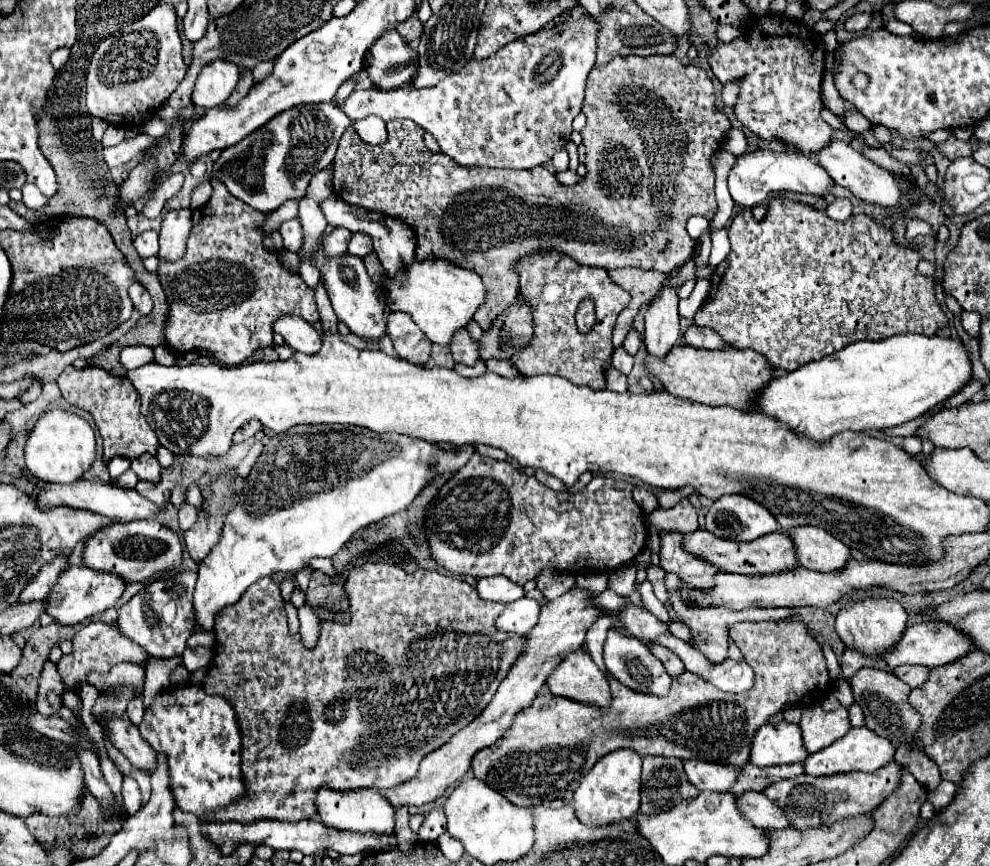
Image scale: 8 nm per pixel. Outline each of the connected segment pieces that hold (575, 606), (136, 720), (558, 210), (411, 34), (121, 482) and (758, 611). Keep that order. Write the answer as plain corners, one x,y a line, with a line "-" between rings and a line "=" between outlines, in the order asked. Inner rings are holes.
572,588
564,596
542,606
538,624
526,634
524,652
520,654
518,662
514,662
514,666
510,668
506,678
500,682
494,700
480,712
480,716
476,716
466,728
462,728
456,736
452,736
444,746
440,746
438,750
428,754
422,760
418,774
412,780
408,780
400,786
394,786
396,790
392,788
392,790
382,792
392,802
392,806
400,806
400,802
404,802
406,806
422,806
426,802
432,802
448,786
452,786
454,782
458,782
460,778
466,776
476,752
496,744
502,738
502,734
512,726
512,720
516,718
516,714
520,710
526,710
532,704
532,700
542,690
544,680
550,674
552,666
556,666
564,658
564,654
578,650
584,644
586,630
602,614
600,608
592,606
592,602
590,602
592,598
594,596
588,594
586,590
-
398,794
400,794
400,798
398,798
=
134,698
128,702
128,718
132,724
140,724
142,722
142,714
144,714
144,706
142,706
142,700
140,698
=
616,56
610,64
606,64
604,68
592,70
586,82
586,98
584,98
584,106
582,112
586,114
588,122
584,126
584,130
580,132
584,138
584,146
586,146
586,176
582,178
582,182
578,182
576,186
562,186
556,184
556,176
550,176
548,168
536,166
532,170
498,170
498,168
466,168
460,166
456,162
452,162
452,158
448,158
446,154
434,154
424,146
424,130
414,124
412,120
392,120
388,122
388,140
380,146
372,146
366,144
364,140
358,138
358,132
354,128
350,128
348,132
342,134
342,140
338,144
338,152
336,158
332,162
332,176
334,176
334,192
338,198
342,198
344,202
352,204
352,206
362,206
366,210
374,210
374,212
382,212
388,214
392,218
400,218
404,220
408,226
412,226
416,230
416,256
418,258
426,258
426,256
436,256
436,258
448,258
452,264
460,266
460,268
468,268
476,274
480,274
486,290
488,290
488,302
484,302
484,306
480,306
480,310
475,312
473,319
477,324
480,324
482,330
490,328
492,320
514,302
514,292
518,290
518,278
516,278
516,262
520,262
520,258
524,258
526,254
536,254
536,252
544,252
544,250
554,250
558,254
566,254
570,256
574,262
580,262
582,266
598,266
598,268
622,268
622,266
634,266
634,268
642,268
642,270
656,270
656,272
664,272
668,274
672,268
686,264
688,260
692,260
694,250
696,250
696,242
692,242
692,238
686,232
686,222
690,216
704,216
704,218
712,218
716,214
716,198
714,198
714,170
710,164
712,154
720,148
720,138
724,140
724,134
730,130
730,120
728,116
718,108
716,104
716,92
712,86
712,80
708,78
706,70
698,68
698,66
684,66
676,56
=
414,10
414,14
408,18
408,22
404,22
402,26
398,26
398,34
404,38
404,42
416,40
422,34
422,22
418,20
418,14
=
126,470
122,476
118,476
116,480
110,480
112,484
120,486
120,488
128,488
128,490
134,490
136,488
136,482
138,482
138,476
132,474
132,470
=
676,598
672,602
672,608
676,610
676,616
680,618
682,624
686,624
690,628
692,634
692,648
696,648
700,654
704,654
706,658
710,658
710,662
724,662
728,656
728,630
732,628
732,624
738,622
762,622
762,620
772,620
772,622
780,622
792,616
792,612
788,608
746,608
746,610
724,610
724,608
690,608
684,602
680,602
680,598

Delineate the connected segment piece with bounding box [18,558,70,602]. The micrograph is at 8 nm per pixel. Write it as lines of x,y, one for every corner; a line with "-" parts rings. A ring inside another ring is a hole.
56,558
56,562
52,562
50,566
44,566
44,570
40,570
40,574
36,574
28,586
22,590
18,602
34,602
34,600
42,600
48,590
52,590
52,586
56,584
56,578
60,578
60,574
70,566
68,558

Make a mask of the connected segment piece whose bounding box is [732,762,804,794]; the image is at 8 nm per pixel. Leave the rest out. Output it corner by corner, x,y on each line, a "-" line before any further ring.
746,764
742,770
742,776
738,778
738,784
732,788
734,794
746,792
746,790
756,790
762,792
766,786
784,780
784,778
798,778
804,774
804,764
786,764
786,766
770,766
770,768
758,768
752,764

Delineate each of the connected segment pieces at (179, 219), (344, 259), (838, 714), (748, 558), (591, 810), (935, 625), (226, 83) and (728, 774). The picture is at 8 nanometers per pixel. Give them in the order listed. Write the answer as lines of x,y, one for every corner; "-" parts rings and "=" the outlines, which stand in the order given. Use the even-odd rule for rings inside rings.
190,208
170,210
164,216
160,228
160,254
158,254
162,262
176,262
184,256
186,238
192,226
190,216
192,216
=
318,254
316,266
318,266
320,274
324,276
326,290
328,290
328,296
330,296
330,302
332,302
332,308
334,308
338,320
344,322
350,328
350,332
356,334
358,338
366,338
366,340
384,338
388,334
386,320
388,320
390,310
384,302
384,294
382,294
380,286
376,286
368,278
366,268
362,264
362,258
344,254
340,258
326,260
322,254
=
814,704
802,708
802,718
798,726
802,730
804,748
808,750
808,754
812,754
842,738
848,732
850,722
846,708
826,712
818,704
=
698,528
696,532
690,532
684,536
682,546
684,550
688,550
688,554
696,554
696,558
704,562
712,562
722,572
732,572
732,574
770,574
770,572
790,570
796,566
796,558
792,552
794,548
792,540
780,530
768,534
766,538
758,538
752,542
730,542
730,540
716,538
708,530
=
620,748
600,758
574,792
574,810
580,822
586,826
606,826
632,818
640,808
640,772
642,758
630,748
=
918,622
918,624
908,624
904,630
904,638
892,646
892,650
886,650
878,658
884,660
890,668
896,668
900,664
922,664
922,666
944,666
948,662
954,662
956,658
968,654
972,650
972,644
964,634
960,634
956,628
944,622
=
214,60
206,64
198,74
192,92
192,102
204,110
214,106
224,106
236,88
238,76
240,76
240,68
232,62
=
684,760
686,776
698,790
730,792
740,776
740,766
704,762
704,760

